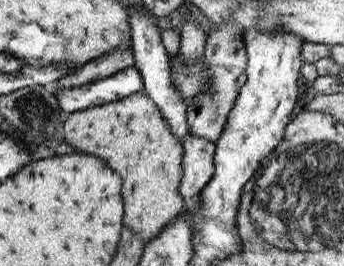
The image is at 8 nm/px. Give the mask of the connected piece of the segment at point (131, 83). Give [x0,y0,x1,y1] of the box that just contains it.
[53,65,143,115]

